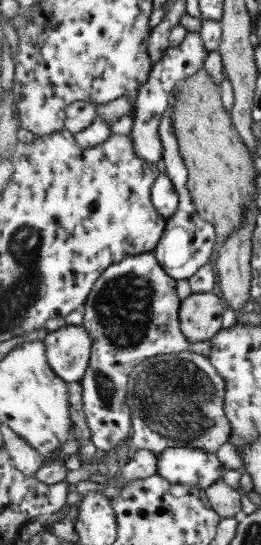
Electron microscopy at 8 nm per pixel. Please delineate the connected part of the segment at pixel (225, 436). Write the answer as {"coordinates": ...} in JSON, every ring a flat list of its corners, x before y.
{"coordinates":[[186,351,149,357,134,369,127,393,127,402,132,409,134,421,132,443,140,449,150,450,159,455,168,448,191,447,215,454,228,439,231,439,231,422,225,410,227,386,212,366,211,359,204,354]]}

